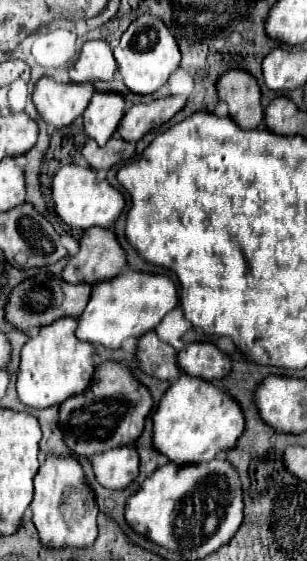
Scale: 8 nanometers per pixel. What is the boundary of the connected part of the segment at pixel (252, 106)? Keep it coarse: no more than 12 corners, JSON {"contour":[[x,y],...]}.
{"contour":[[243,68],[225,72],[219,98],[243,128],[263,122],[261,88]]}

